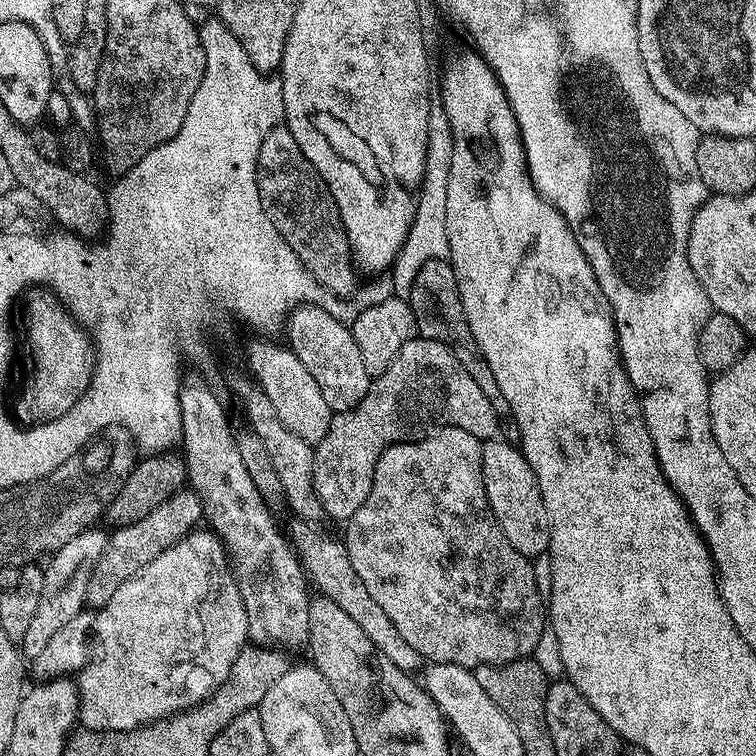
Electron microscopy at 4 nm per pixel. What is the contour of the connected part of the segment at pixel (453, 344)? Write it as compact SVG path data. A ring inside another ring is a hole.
M447 259L426 262L418 271L418 276L406 299L414 314L419 339L433 340L450 349L454 358L458 358L458 362L466 370L466 374L470 374L470 378L474 378L474 382L478 382L482 394L486 394L494 411L498 414L503 413L507 409L508 403L502 390L498 390L498 382L494 378L490 366L485 362L484 355L480 353L480 347L477 346L474 334L466 322L466 310L462 306L462 298L458 294L458 282L451 263Z

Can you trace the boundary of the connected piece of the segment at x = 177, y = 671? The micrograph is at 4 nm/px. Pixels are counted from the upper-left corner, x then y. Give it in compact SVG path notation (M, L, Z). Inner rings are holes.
M212 530L200 531L189 532L187 536L158 555L158 558L154 558L136 576L120 586L108 604L95 613L90 633L90 651L78 672L80 681L77 679L74 684L78 697L78 720L85 729L94 732L129 732L135 728L143 728L153 720L160 720L163 716L172 716L175 712L184 712L188 708L193 708L195 704L201 704L230 674L234 658L238 658L248 640L246 612L243 610L242 598L239 596L239 588L230 567L230 557L225 551L224 541Z

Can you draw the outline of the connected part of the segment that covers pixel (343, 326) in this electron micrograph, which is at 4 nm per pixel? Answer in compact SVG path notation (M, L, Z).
M304 306L293 311L286 320L286 332L288 328L287 343L292 353L310 370L314 382L318 382L318 390L322 390L322 398L326 398L326 406L330 406L333 413L348 412L368 393L370 377L366 366L362 366L362 354L358 354L358 344L354 342L351 327L345 321L336 316L331 316L322 306Z

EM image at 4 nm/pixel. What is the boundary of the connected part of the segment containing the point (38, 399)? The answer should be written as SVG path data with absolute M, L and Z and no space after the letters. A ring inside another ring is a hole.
M36 290L28 298L28 356L32 359L32 369L20 388L14 416L20 422L57 420L75 406L92 381L96 366L94 345L51 291Z

